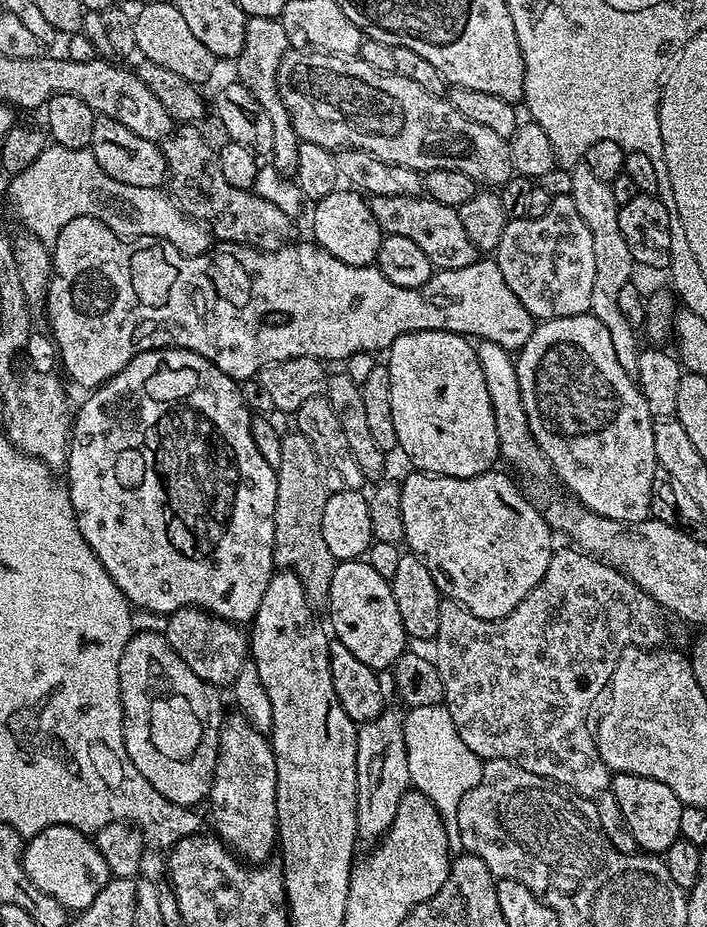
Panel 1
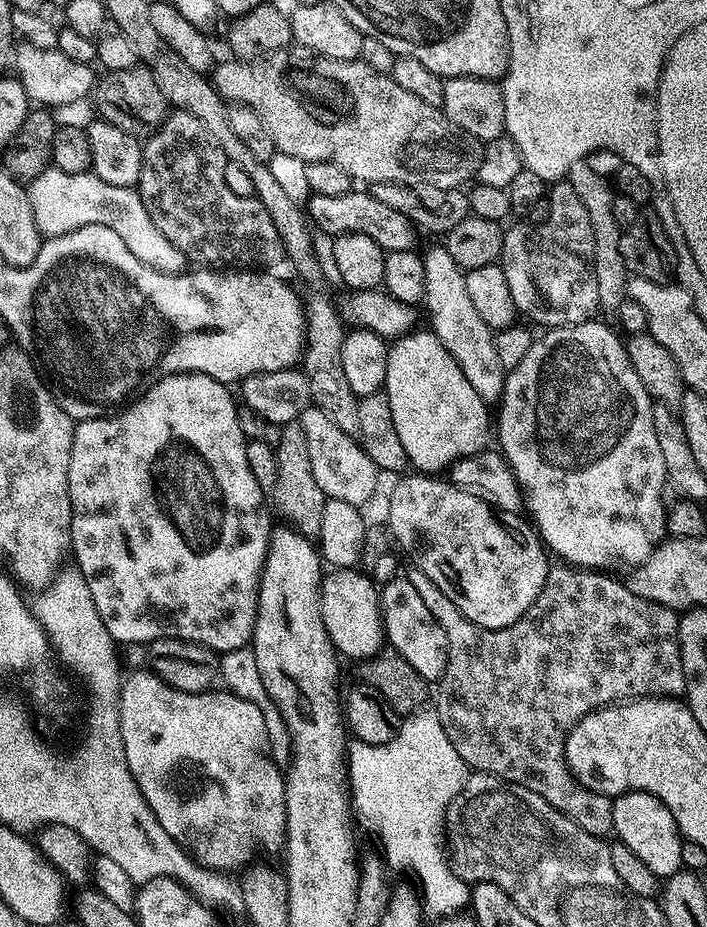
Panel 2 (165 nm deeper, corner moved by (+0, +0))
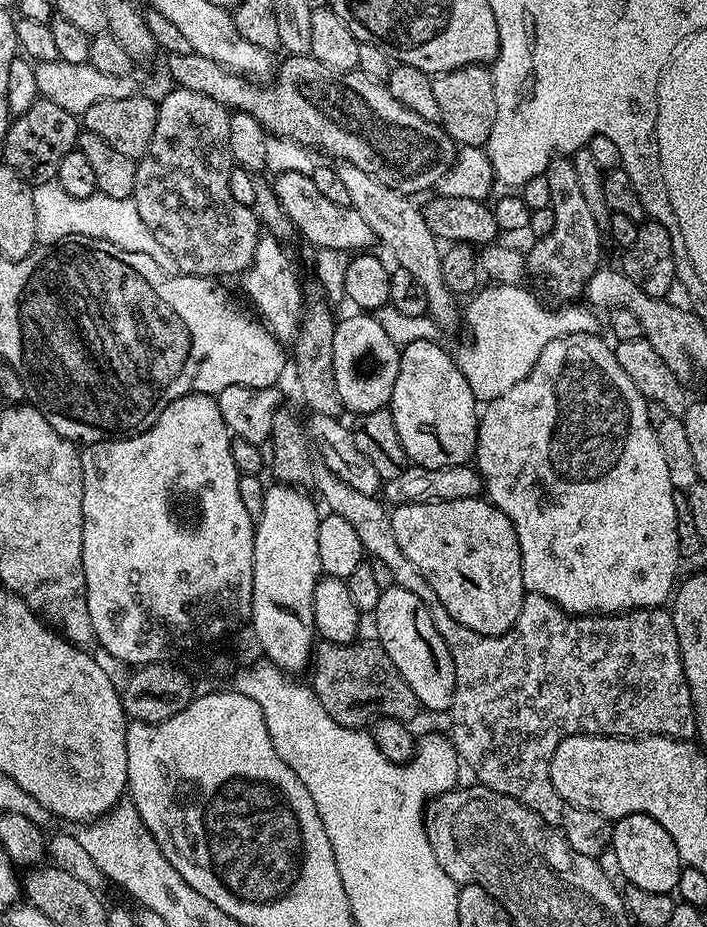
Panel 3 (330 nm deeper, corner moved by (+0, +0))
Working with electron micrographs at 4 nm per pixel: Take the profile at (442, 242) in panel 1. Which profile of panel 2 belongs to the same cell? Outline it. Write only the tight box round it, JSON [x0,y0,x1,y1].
[306,190,418,253]

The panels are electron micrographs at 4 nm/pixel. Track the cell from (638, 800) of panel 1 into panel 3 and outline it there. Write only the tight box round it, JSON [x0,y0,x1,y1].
[610,814,680,894]

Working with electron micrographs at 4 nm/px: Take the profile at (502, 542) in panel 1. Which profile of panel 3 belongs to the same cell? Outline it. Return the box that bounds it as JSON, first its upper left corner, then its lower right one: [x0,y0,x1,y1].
[391,498,526,636]

